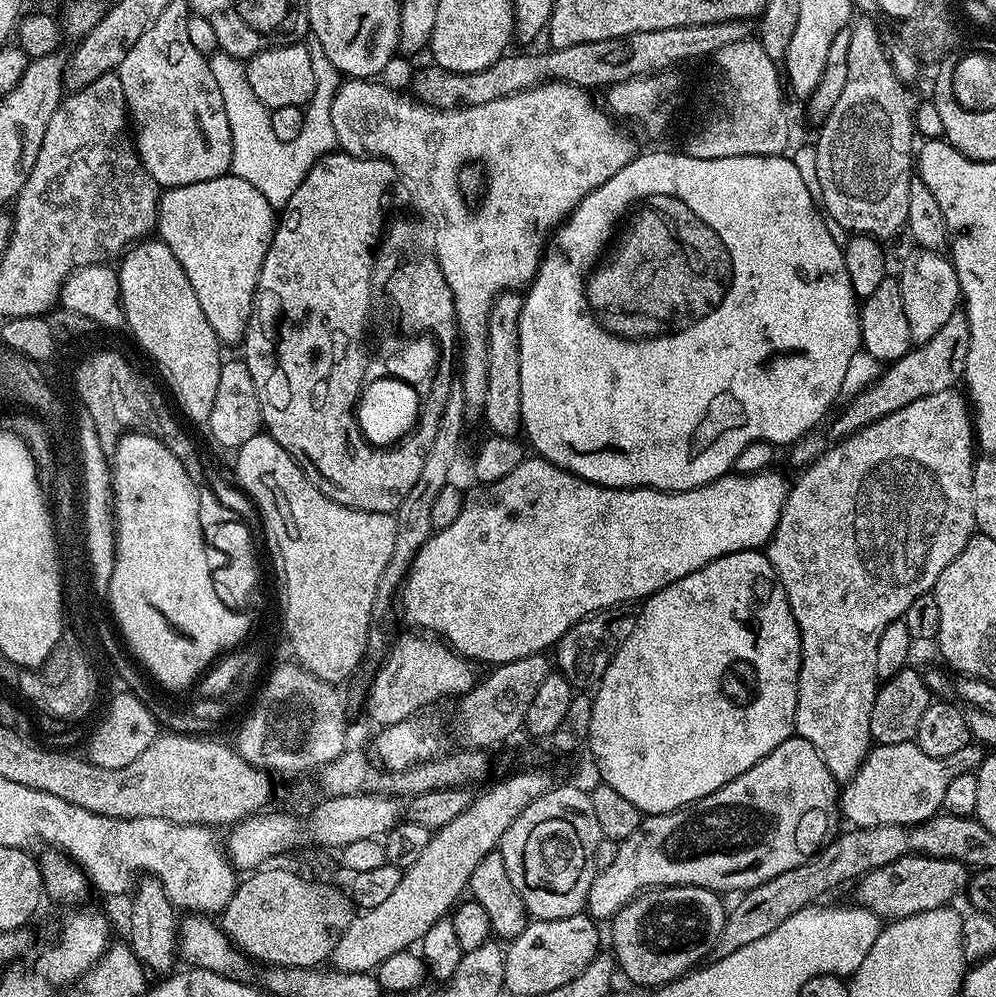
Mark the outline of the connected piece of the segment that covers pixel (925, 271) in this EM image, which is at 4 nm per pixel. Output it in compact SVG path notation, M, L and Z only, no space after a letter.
M925 248L912 250L904 260L898 272L901 286L902 303L905 306L906 319L909 322L912 344L924 344L942 325L961 307L962 297L958 286L958 274L951 259L943 251L931 252Z

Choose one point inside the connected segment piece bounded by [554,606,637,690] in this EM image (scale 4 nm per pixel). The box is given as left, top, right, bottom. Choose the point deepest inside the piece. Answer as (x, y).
(582, 654)

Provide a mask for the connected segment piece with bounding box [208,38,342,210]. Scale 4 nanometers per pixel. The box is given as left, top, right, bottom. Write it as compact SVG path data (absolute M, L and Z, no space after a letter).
M312 38L307 41L306 47L310 54L310 62L316 67L316 92L304 108L302 134L298 134L298 138L294 138L294 142L278 142L278 138L274 135L274 129L270 127L270 118L268 117L270 109L262 102L258 102L254 90L250 90L250 82L246 78L245 61L219 50L208 57L210 74L214 74L214 82L218 82L218 91L222 94L222 106L226 106L226 122L230 122L230 134L232 135L231 175L246 178L246 182L250 182L250 186L254 186L254 190L261 192L262 198L266 198L266 202L270 202L273 210L287 208L290 194L294 194L294 190L298 190L298 186L302 186L308 171L326 153L337 147L332 103L334 102L334 94L342 83L342 73L334 66L334 62L330 62L330 58L326 58L326 54L322 50L322 42Z

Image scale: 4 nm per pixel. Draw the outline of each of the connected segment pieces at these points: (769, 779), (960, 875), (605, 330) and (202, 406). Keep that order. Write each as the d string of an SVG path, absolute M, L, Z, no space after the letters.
M793 734L782 746L770 750L766 758L750 766L746 774L738 774L738 778L714 790L714 794L706 794L706 798L673 812L645 815L638 830L634 830L630 838L619 841L614 862L597 871L588 891L587 915L597 922L611 921L635 896L654 888L698 886L717 894L743 894L749 888L762 886L762 882L770 882L770 878L778 878L778 874L786 874L786 870L802 866L817 855L833 835L836 816L838 820L838 781L830 774L826 762L822 762L818 750Z
M909 854L866 873L855 885L855 903L861 908L870 909L881 921L901 920L910 918L910 914L949 907L952 899L967 889L969 879L969 869L961 860Z
M648 152L637 155L618 174L600 186L578 206L569 212L555 233L556 244L549 243L540 261L540 268L532 283L527 285L523 293L524 305L520 315L520 361L522 362L522 425L523 435L528 435L527 443L541 460L549 460L554 466L573 472L583 480L601 484L603 488L656 488L659 492L685 492L694 490L703 484L714 482L718 478L729 475L736 464L736 459L751 446L755 440L765 440L768 444L785 444L791 446L797 440L803 440L808 432L828 411L833 411L832 403L838 400L842 390L842 378L846 378L846 369L850 366L850 358L861 351L860 310L861 305L850 286L850 274L846 274L844 249L830 238L830 230L826 230L826 222L821 209L810 198L810 190L806 190L806 182L802 182L802 174L798 174L798 166L787 155L779 156L742 156L699 160L679 152Z
M145 238L124 253L118 264L118 275L126 328L156 359L165 382L174 390L177 406L190 419L207 422L210 410L214 410L214 393L218 391L222 345L214 330L210 330L202 306L198 306L186 270L182 270L178 258L174 258L163 240Z

